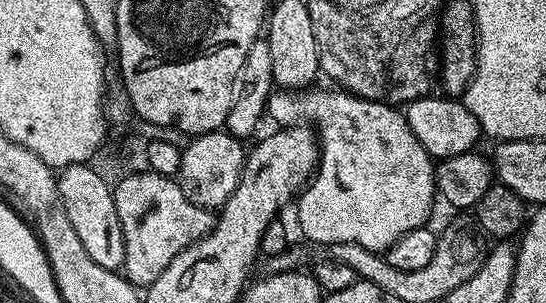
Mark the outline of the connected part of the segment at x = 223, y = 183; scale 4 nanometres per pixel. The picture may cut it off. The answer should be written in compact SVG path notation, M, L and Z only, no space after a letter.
M219 130L193 137L188 143L190 143L188 146L183 147L181 166L176 177L182 193L190 202L195 202L202 208L219 209L226 204L242 179L246 157L246 148L242 146L243 141L225 130Z

